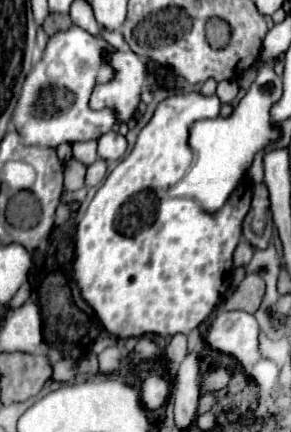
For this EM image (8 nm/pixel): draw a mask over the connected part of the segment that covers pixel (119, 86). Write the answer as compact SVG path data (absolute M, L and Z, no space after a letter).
M114 52L108 62L116 68L116 76L108 84L94 88L90 106L110 106L116 110L118 122L128 122L138 110L146 68L134 52Z

